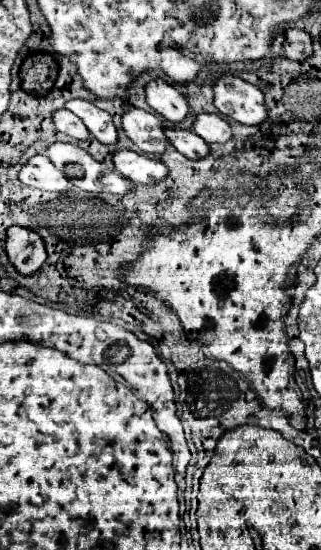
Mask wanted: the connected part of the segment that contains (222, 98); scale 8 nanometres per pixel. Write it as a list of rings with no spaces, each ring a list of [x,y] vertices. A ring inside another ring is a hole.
[[[220,76],[212,82],[212,90],[214,106],[220,110],[220,114],[248,126],[256,126],[266,120],[268,114],[260,88],[244,82],[238,76]]]

